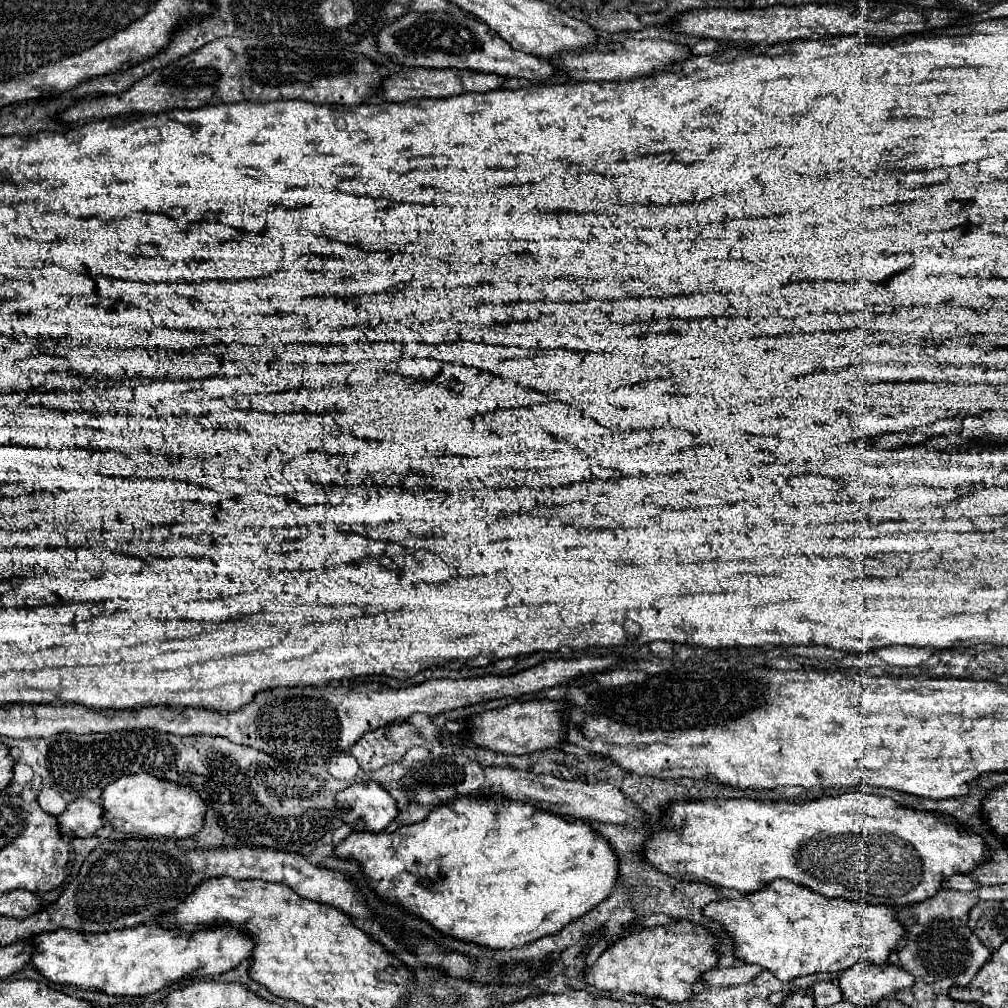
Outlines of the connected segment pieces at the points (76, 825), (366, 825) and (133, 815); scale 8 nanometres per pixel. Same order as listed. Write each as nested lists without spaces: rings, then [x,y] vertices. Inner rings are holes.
[[[78,798],[78,800],[68,804],[66,812],[62,812],[58,816],[58,824],[62,828],[64,838],[94,836],[104,826],[102,806],[98,802]]]
[[[376,780],[352,784],[338,792],[338,804],[344,810],[342,820],[354,826],[354,830],[384,832],[398,816],[396,800]]]
[[[146,772],[122,776],[116,782],[110,782],[102,792],[102,806],[104,820],[110,822],[116,830],[146,838],[190,838],[202,830],[206,812],[206,804],[200,792],[196,792],[194,788],[158,780]]]

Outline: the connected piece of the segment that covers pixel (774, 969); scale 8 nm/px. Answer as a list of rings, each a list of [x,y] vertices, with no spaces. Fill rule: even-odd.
[[[774,880],[772,884],[768,884],[768,888],[746,894],[744,898],[724,898],[718,902],[710,902],[706,906],[706,916],[724,924],[724,928],[732,934],[736,956],[742,962],[760,964],[782,982],[818,972],[840,972],[860,960],[886,964],[888,956],[902,946],[906,934],[906,926],[896,918],[896,910],[890,906],[870,906],[864,902],[818,896],[816,892],[810,892],[788,880]]]

